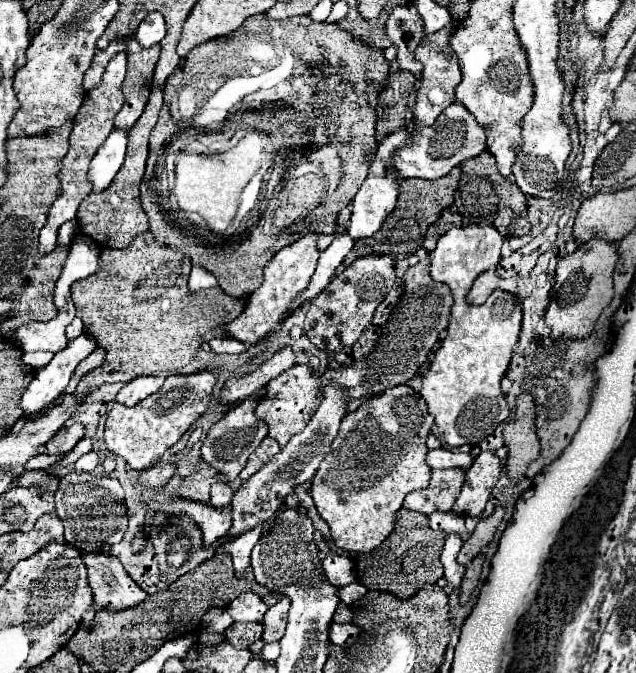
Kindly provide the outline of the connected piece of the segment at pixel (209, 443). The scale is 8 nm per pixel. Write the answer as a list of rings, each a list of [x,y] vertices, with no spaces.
[[[255,392],[253,396],[245,398],[235,408],[231,408],[217,424],[213,424],[209,428],[207,438],[205,438],[203,446],[201,446],[203,460],[209,466],[217,468],[221,472],[221,478],[227,480],[227,482],[233,482],[239,476],[239,472],[245,468],[249,456],[255,452],[255,448],[263,442],[263,438],[269,432],[267,424],[255,416],[255,408],[257,408],[259,400],[261,400],[261,392]]]

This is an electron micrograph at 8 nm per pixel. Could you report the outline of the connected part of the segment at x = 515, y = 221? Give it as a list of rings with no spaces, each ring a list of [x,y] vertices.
[[[487,150],[481,152],[477,158],[467,160],[467,164],[461,164],[461,170],[463,174],[453,206],[457,206],[457,212],[461,216],[465,216],[467,224],[491,224],[505,238],[521,238],[531,232],[531,222],[527,218],[527,196],[515,182],[505,180],[499,174],[495,158]]]

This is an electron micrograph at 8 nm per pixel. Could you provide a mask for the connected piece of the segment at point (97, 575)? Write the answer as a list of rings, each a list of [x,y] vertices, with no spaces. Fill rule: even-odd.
[[[83,554],[83,560],[89,570],[89,584],[93,588],[93,598],[97,606],[115,610],[131,608],[145,600],[147,594],[131,580],[117,558],[105,554]]]

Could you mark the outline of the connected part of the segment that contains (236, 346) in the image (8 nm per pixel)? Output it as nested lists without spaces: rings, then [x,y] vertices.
[[[217,338],[217,340],[209,340],[209,346],[213,352],[245,352],[243,342],[235,340],[235,338]]]

